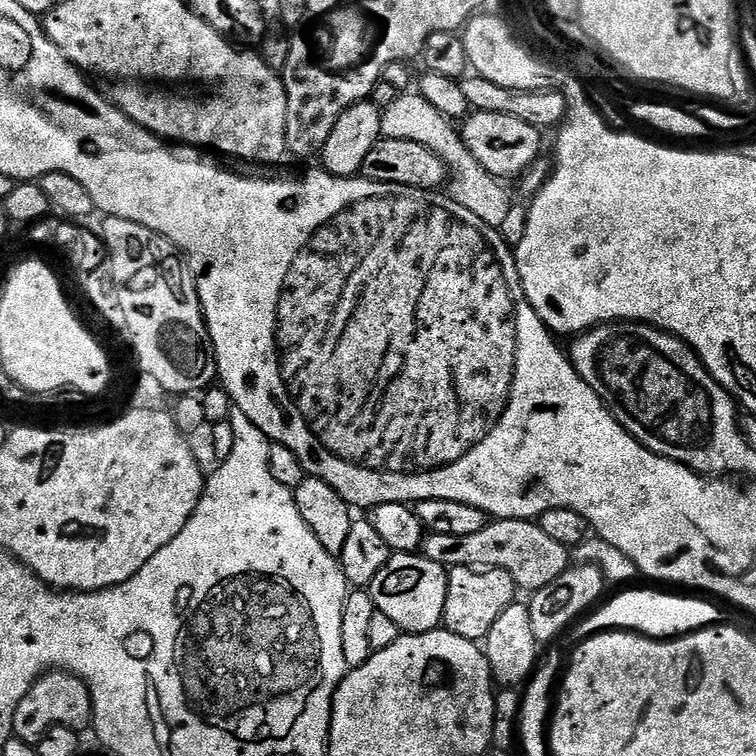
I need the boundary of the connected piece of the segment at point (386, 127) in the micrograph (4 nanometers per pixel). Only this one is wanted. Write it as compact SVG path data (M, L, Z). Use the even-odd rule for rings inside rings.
M401 94L396 101L381 111L381 137L385 140L418 142L429 148L434 154L438 154L438 158L442 158L442 162L450 170L454 180L456 176L456 185L450 189L452 199L457 200L462 206L466 206L466 210L470 210L470 214L482 218L482 222L486 222L486 226L503 229L504 223L512 216L511 194L500 185L503 183L497 177L492 176L483 168L478 162L478 158L474 158L474 154L470 154L461 129L453 121L438 114L438 110L434 110L434 106L430 106L430 102L426 102L426 98L422 98L418 94L407 95Z

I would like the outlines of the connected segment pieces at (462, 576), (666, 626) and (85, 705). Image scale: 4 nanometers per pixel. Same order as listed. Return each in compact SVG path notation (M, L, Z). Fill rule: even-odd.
M466 566L453 568L448 574L443 627L467 640L482 642L486 634L490 634L490 626L498 622L502 610L506 610L506 606L510 606L517 599L516 595L518 595L516 583L514 578L510 578L510 574L506 574L506 570L497 568L481 570Z
M631 588L617 591L620 593L609 604L601 603L595 611L585 615L574 628L577 641L583 642L589 636L598 636L601 632L609 630L627 630L653 638L675 638L707 628L715 621L712 620L716 616L715 610L704 600L691 600L688 596L671 596L668 592L651 592L648 588Z
M63 670L46 672L34 682L26 698L18 702L11 722L15 739L33 746L57 726L66 726L83 733L84 727L87 729L92 723L92 695L86 682L79 680L74 673Z

